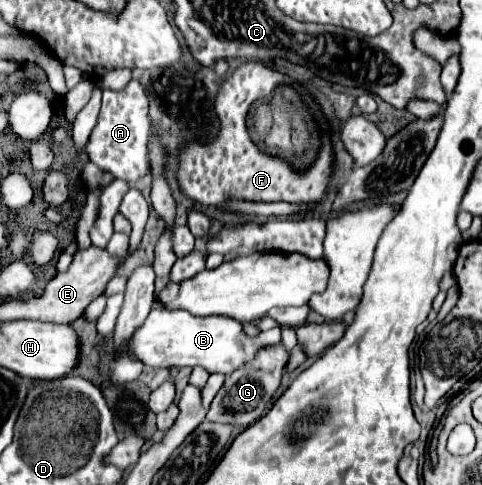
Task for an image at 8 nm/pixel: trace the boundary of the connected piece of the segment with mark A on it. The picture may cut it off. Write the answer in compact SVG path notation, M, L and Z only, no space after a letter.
M131 79L127 87L121 91L103 89L103 105L97 125L87 141L87 155L103 171L113 173L115 177L127 183L135 183L147 173L149 167L149 153L147 153L149 129L151 129L149 99L139 81Z

